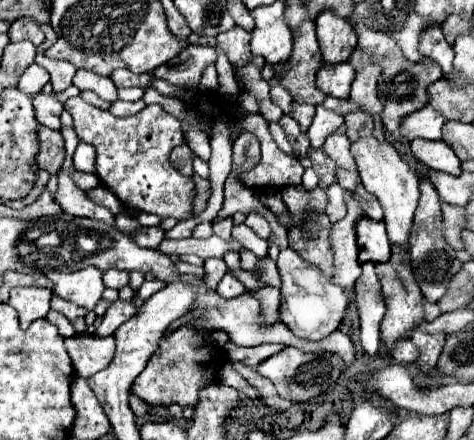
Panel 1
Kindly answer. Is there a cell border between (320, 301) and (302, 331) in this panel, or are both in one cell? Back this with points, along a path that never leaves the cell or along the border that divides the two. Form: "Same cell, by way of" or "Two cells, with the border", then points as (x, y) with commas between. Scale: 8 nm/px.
Same cell, by way of (308, 316)

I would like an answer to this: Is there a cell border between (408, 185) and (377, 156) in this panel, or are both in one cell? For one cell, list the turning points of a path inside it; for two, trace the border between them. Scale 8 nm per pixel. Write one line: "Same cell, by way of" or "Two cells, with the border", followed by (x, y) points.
Same cell, by way of (410, 183), (396, 170)

